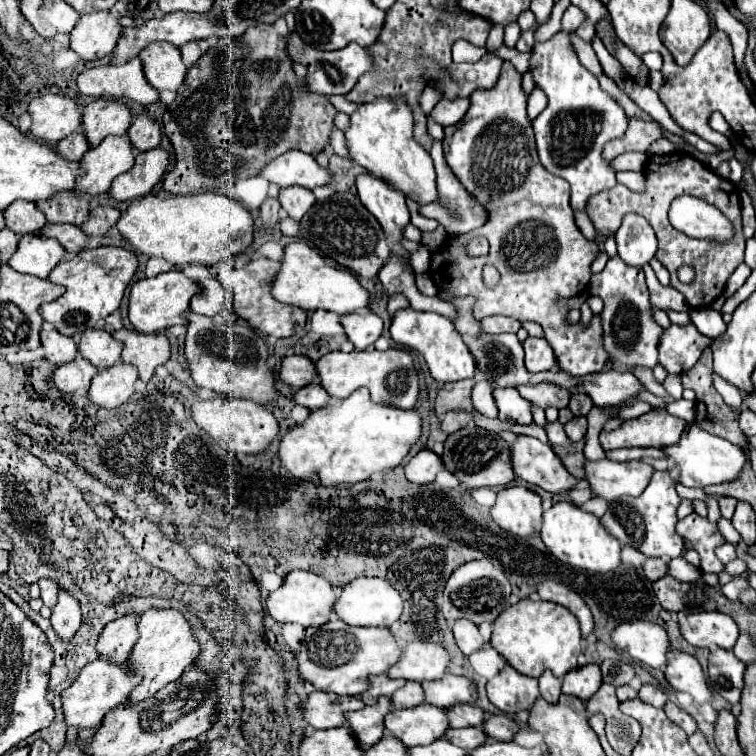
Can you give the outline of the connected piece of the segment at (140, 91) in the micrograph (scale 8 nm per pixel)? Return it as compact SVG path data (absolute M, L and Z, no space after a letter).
M138 56L126 64L100 64L78 76L78 90L96 98L128 98L144 106L158 102L158 92L146 84Z

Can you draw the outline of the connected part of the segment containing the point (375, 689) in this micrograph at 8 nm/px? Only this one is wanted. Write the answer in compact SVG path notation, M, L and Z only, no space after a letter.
M380 674L380 676L372 676L372 686L370 690L366 690L366 694L362 694L362 700L366 704L376 704L376 700L380 696L392 696L398 688L402 688L406 684L406 680L392 680L388 678L386 674Z

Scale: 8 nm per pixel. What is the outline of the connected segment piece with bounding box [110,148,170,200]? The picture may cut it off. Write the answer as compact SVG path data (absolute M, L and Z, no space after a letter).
M154 148L150 152L140 152L134 166L116 176L110 188L110 194L116 200L134 200L146 196L162 178L170 162L170 154L164 148Z

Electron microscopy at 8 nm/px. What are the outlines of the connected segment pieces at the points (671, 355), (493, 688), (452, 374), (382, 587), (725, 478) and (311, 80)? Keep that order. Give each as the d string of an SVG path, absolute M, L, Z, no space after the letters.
M672 324L660 338L658 362L666 368L668 374L688 372L698 362L702 350L710 346L710 340L712 338L700 334L694 324Z
M504 666L492 680L488 680L488 698L490 702L506 714L516 714L522 710L530 710L534 700L538 698L538 678L522 676L518 670Z
M412 308L398 310L392 318L390 334L402 346L408 346L408 348L414 348L416 352L420 352L430 368L432 378L438 382L446 384L446 382L456 382L456 380L474 376L474 370L476 370L474 358L450 318L444 318L434 312L418 312Z
M356 578L342 588L334 612L352 626L392 626L402 614L402 598L398 590L382 578Z
M688 424L682 434L680 444L676 444L672 448L664 448L664 452L680 468L682 484L696 486L696 488L736 480L740 476L744 464L748 462L748 456L746 456L746 452L742 452L742 448L738 448L736 444L730 444L728 440L722 440L720 436L712 436L708 432L702 432L698 428L698 424Z
M290 34L288 36L288 44L290 44L290 56L294 62L302 62L308 66L308 74L306 74L306 80L308 80L308 88L312 92L318 92L318 94L348 94L354 84L358 82L358 78L370 70L372 66L372 56L368 52L368 48L362 48L358 44L348 44L346 48L342 50L334 50L334 52L320 52L320 50L314 50L314 48L308 48L300 38L298 34Z

